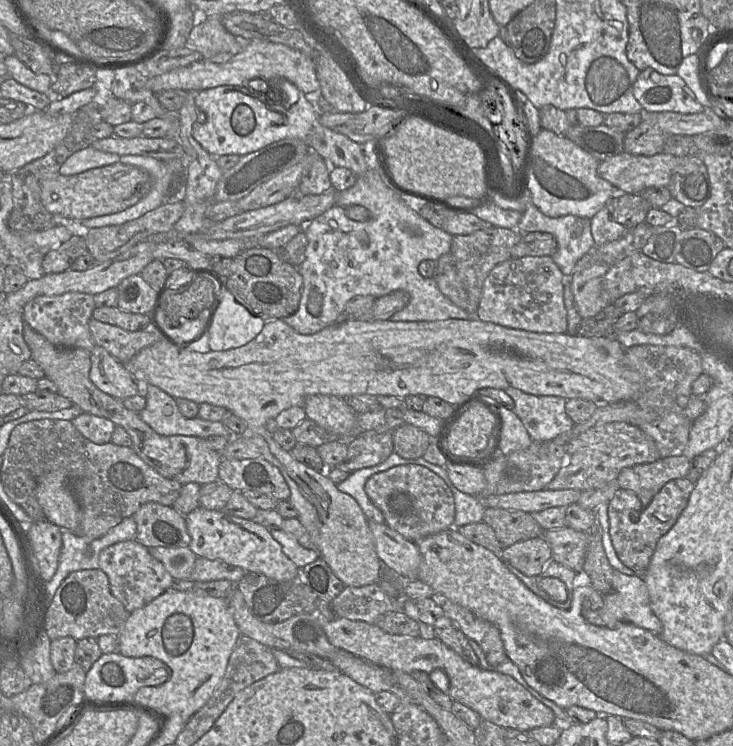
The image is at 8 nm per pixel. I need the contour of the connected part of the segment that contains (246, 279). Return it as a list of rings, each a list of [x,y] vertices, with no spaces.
[[[252,248],[233,259],[233,273],[225,280],[236,301],[263,320],[279,320],[294,314],[300,304],[303,277],[298,267],[288,262],[279,251]]]

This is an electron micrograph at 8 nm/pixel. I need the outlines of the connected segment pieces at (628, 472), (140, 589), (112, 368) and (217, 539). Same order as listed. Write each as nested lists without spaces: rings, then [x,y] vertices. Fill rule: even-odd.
[[[684,455],[660,458],[652,463],[638,464],[622,469],[617,475],[616,483],[620,489],[634,492],[641,500],[643,506],[647,506],[667,482],[675,479],[686,478],[689,469],[690,460]]]
[[[126,540],[104,548],[99,554],[99,568],[108,576],[112,594],[122,602],[126,610],[142,608],[173,586],[174,578],[164,565],[154,558],[147,547],[134,540]]]
[[[95,345],[90,352],[90,362],[90,380],[104,393],[118,400],[139,394],[141,378],[134,375],[103,347]]]
[[[201,506],[184,518],[191,537],[189,548],[198,557],[222,560],[246,572],[261,573],[277,581],[289,581],[298,576],[299,568],[283,553],[281,545],[272,537],[270,531],[253,520]]]

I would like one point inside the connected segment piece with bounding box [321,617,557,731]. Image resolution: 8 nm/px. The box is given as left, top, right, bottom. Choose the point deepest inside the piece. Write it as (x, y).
(496, 697)

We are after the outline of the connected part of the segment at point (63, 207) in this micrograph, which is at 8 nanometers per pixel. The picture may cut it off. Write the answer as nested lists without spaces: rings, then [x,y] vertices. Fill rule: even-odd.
[[[118,162],[87,170],[83,173],[49,177],[42,183],[41,201],[48,212],[72,220],[84,220],[115,214],[135,204],[149,194],[153,180],[145,170]]]

